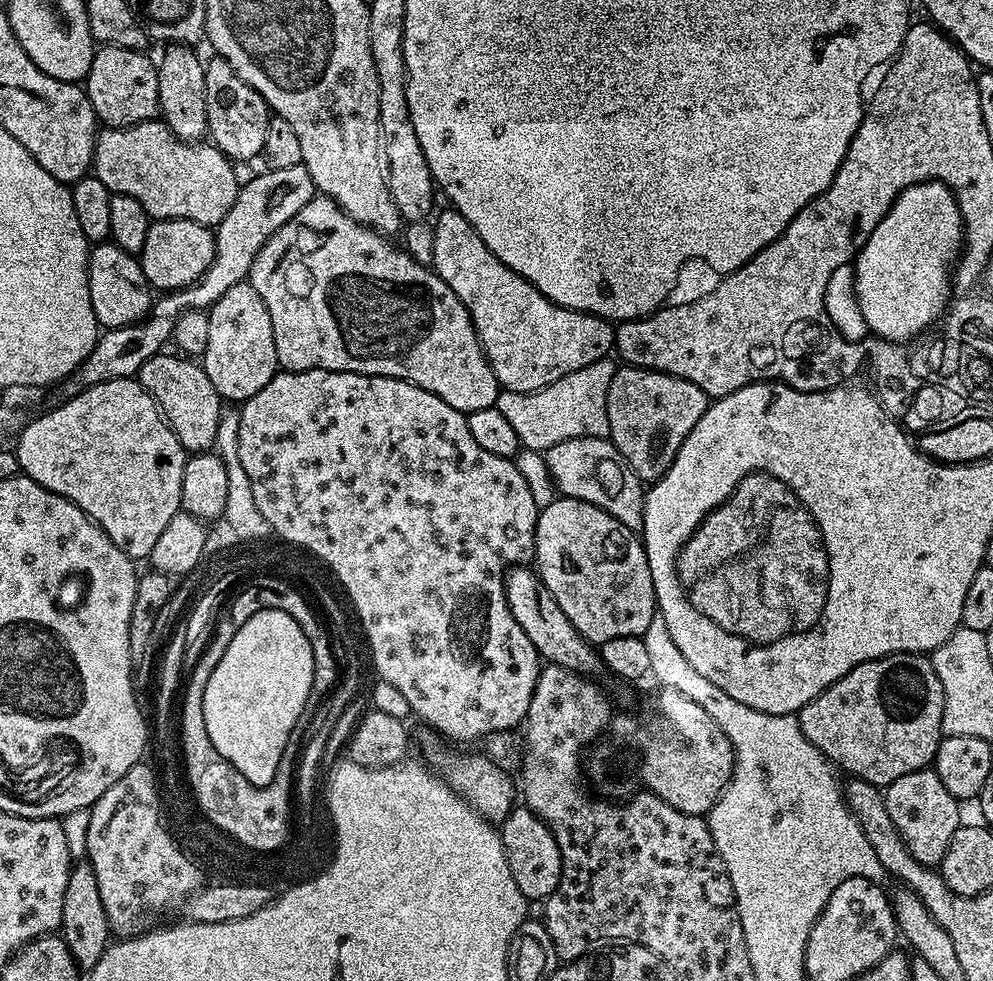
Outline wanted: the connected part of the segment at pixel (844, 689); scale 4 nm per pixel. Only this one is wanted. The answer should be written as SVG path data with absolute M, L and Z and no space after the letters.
M892 652L889 656L874 658L854 666L854 670L850 670L845 676L838 678L838 682L834 682L826 690L822 690L822 694L815 696L809 704L802 706L798 713L798 719L802 734L806 734L806 738L810 738L812 745L823 756L828 757L837 769L843 770L845 768L849 772L847 774L849 777L865 780L877 786L887 786L890 782L894 782L894 778L902 778L902 774L914 774L914 770L927 768L935 761L936 751L942 739L940 727L942 726L943 713L944 691L942 690L942 682L938 682L938 674L934 670L931 659L918 652Z

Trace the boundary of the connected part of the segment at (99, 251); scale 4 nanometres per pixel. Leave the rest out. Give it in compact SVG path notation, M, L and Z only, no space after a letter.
M111 242L97 243L89 251L88 285L96 321L104 330L139 324L148 315L154 303L154 289L149 284L139 259Z

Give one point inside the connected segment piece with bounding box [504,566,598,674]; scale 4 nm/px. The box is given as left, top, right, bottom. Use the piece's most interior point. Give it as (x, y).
(535, 609)

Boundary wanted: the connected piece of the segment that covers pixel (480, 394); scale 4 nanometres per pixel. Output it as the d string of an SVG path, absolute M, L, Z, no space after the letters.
M317 194L282 230L278 230L264 243L262 250L258 250L258 258L254 258L252 269L248 272L248 280L258 290L258 298L266 302L266 310L270 314L270 326L274 326L274 350L276 351L277 365L285 372L305 372L311 368L321 368L331 372L357 372L363 376L389 376L395 380L405 380L446 402L446 406L454 406L454 410L470 413L474 410L486 410L496 407L496 399L502 391L500 383L494 378L494 370L480 344L478 334L472 325L470 314L466 306L446 286L446 282L429 265L419 264L403 247L395 248L393 241L383 232L376 232L350 218L328 196Z

